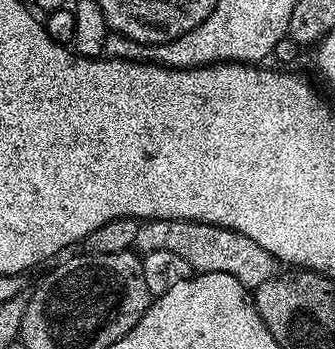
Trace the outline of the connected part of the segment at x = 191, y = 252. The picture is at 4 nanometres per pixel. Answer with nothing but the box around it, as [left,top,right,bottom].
[134,220,279,290]

